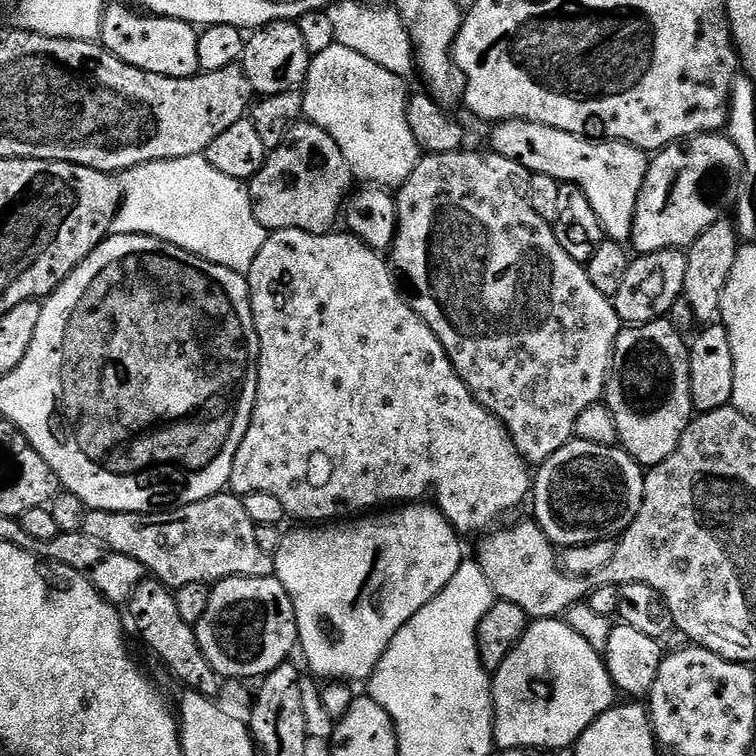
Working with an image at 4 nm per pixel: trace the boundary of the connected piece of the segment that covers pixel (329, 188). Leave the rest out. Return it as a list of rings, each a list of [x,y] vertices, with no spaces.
[[[301,122],[288,131],[282,146],[267,153],[262,170],[252,177],[247,189],[254,218],[265,230],[285,228],[322,236],[333,231],[332,223],[341,215],[351,184],[353,174],[334,138],[316,124]]]

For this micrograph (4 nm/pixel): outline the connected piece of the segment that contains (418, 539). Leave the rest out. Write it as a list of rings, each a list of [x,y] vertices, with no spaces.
[[[408,502],[379,514],[368,514],[363,518],[349,519],[347,522],[328,522],[323,526],[296,526],[293,532],[285,531],[274,553],[274,575],[282,582],[282,586],[286,586],[292,599],[300,635],[298,648],[301,653],[304,651],[304,660],[313,672],[309,673],[324,682],[367,682],[374,674],[382,654],[386,654],[394,634],[398,634],[398,630],[402,630],[402,626],[406,626],[406,622],[410,622],[410,618],[414,618],[414,614],[418,614],[418,610],[422,610],[422,606],[426,606],[430,598],[437,596],[446,586],[446,582],[450,582],[450,578],[454,578],[458,566],[466,559],[466,553],[460,543],[462,538],[452,523],[442,515],[439,508],[428,502]]]

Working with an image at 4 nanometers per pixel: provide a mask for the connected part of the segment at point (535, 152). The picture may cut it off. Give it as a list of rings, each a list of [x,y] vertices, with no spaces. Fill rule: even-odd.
[[[501,120],[493,128],[496,129],[492,132],[491,151],[502,154],[502,158],[510,158],[510,162],[518,162],[525,173],[549,176],[557,182],[576,185],[590,202],[590,206],[604,230],[605,237],[617,242],[631,241],[634,210],[638,206],[638,194],[642,190],[642,182],[648,173],[649,153],[629,144],[623,144],[621,140],[607,142],[590,140],[529,120]]]

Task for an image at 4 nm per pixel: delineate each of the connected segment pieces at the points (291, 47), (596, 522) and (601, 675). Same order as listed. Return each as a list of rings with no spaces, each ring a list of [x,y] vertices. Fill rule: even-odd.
[[[279,20],[257,28],[247,37],[242,57],[242,67],[257,97],[273,96],[299,89],[308,77],[310,57],[302,30],[291,20]]]
[[[573,438],[566,446],[562,446],[562,450],[558,450],[558,454],[535,469],[530,493],[530,504],[536,507],[535,522],[550,543],[561,549],[619,538],[632,525],[634,518],[638,518],[638,510],[642,510],[645,475],[645,469],[623,448],[598,446],[594,442]]]
[[[560,618],[532,620],[522,638],[492,676],[492,739],[496,748],[571,749],[580,735],[618,700],[605,657]]]

